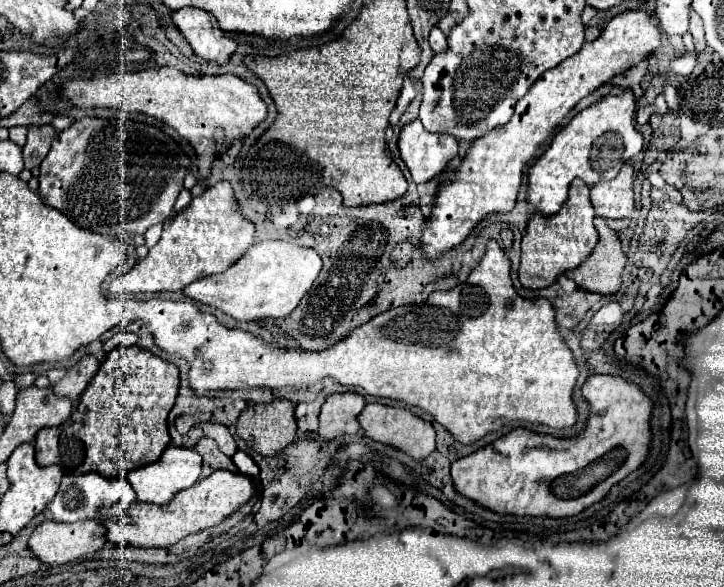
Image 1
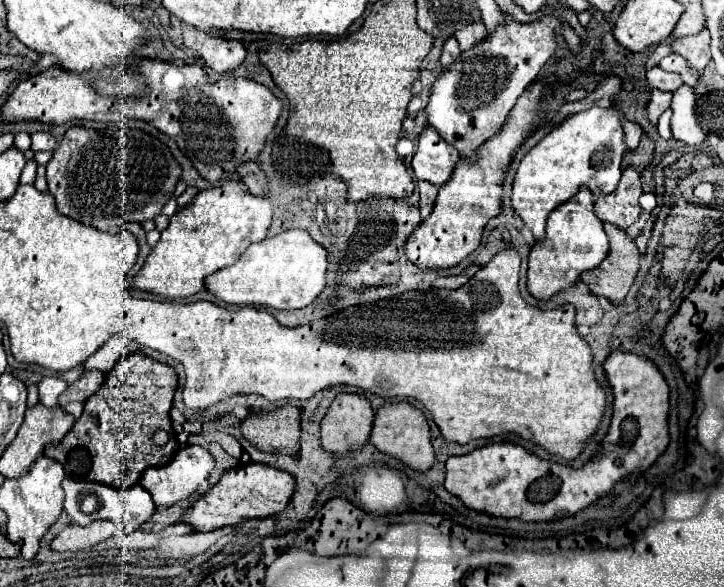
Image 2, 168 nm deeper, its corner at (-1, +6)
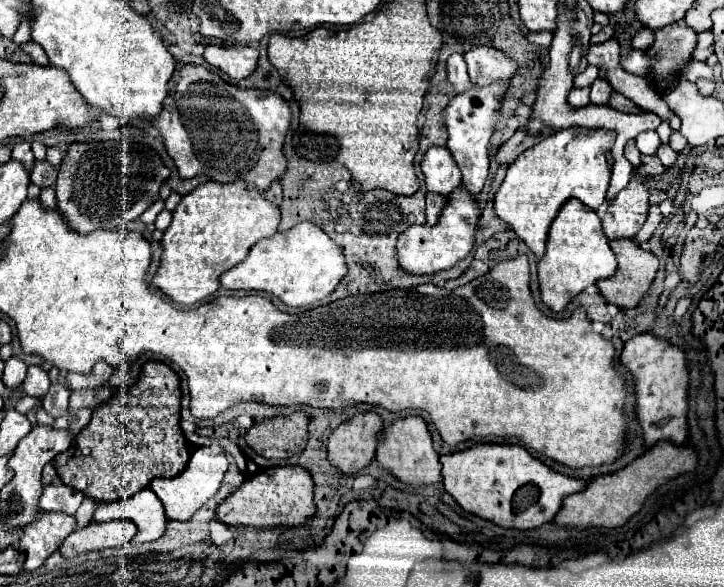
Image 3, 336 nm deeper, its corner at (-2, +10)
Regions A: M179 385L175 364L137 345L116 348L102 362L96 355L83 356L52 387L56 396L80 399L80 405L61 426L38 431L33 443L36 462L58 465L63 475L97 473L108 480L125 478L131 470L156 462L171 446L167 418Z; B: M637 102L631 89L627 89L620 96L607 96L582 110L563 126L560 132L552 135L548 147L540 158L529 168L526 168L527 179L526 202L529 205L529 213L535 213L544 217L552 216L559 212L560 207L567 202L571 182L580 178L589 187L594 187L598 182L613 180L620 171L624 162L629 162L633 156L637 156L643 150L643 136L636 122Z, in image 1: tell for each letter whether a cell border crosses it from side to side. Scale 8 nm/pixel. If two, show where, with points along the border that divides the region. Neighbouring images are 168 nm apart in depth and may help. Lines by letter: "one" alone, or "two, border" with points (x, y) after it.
A: two, border (101, 362), (91, 380), (79, 398)
B: one

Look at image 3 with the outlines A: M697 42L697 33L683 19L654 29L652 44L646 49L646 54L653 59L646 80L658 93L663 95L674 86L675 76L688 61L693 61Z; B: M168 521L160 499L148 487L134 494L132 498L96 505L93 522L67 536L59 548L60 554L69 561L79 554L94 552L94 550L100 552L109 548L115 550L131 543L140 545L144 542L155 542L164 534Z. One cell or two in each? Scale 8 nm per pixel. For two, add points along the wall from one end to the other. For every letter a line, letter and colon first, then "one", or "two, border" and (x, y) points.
A: one
B: two, border (93, 521), (106, 521), (118, 518), (129, 519), (137, 528), (132, 539), (133, 542)

